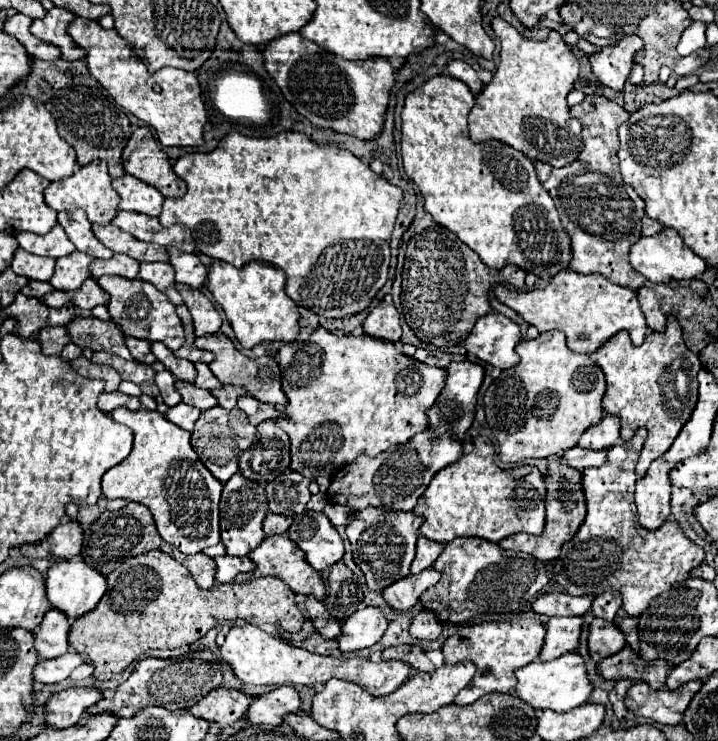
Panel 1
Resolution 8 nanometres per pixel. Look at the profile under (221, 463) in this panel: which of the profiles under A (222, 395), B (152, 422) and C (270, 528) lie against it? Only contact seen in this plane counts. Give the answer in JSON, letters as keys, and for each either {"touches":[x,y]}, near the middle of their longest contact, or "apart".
{"A":{"touches":[226,409]},"B":{"touches":[203,463]},"C":"apart"}

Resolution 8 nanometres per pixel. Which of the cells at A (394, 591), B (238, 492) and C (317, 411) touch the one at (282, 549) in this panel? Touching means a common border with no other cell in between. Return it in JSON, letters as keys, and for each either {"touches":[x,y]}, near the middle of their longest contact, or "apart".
{"A":"apart","B":{"touches":[257,547]},"C":"apart"}

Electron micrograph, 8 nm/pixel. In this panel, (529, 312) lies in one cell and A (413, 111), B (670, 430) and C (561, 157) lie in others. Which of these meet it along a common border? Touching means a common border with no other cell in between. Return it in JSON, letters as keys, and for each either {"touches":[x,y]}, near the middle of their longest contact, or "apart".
{"A":{"touches":[560,271]},"B":{"touches":[628,335]},"C":"apart"}

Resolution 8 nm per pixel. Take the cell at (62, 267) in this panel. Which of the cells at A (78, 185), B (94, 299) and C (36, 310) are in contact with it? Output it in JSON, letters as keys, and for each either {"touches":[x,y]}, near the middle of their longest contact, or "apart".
{"A":"apart","B":{"touches":[73,289]},"C":"apart"}

